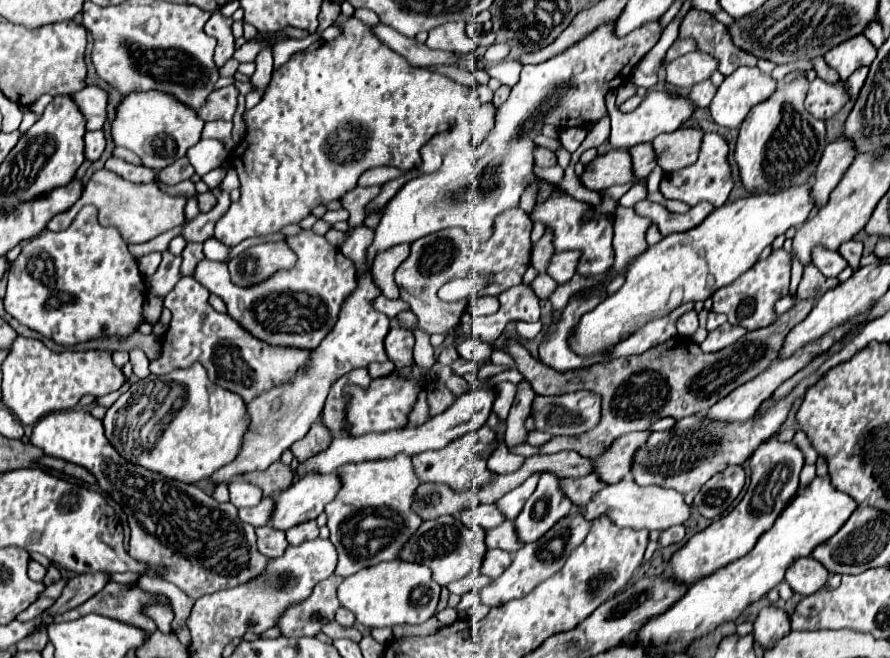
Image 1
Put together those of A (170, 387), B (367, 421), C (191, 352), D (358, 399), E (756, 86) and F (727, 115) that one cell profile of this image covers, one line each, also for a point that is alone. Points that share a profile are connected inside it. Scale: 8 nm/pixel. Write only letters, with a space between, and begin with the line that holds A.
A
B D
C
E F

